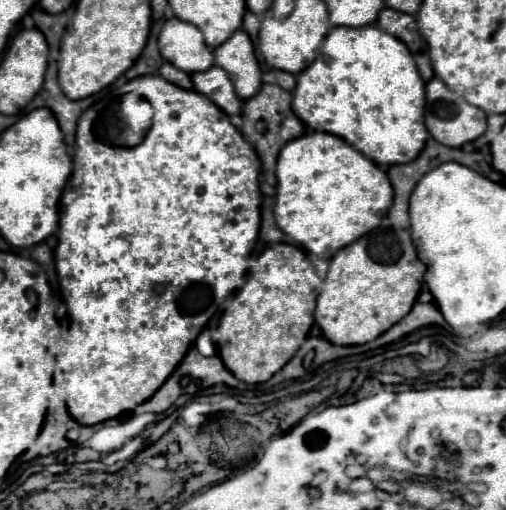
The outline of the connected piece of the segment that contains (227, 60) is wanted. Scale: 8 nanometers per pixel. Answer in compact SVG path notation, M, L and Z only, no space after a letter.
M237 30L229 42L223 42L213 50L215 64L221 66L229 78L233 78L233 86L237 96L247 100L261 88L261 68L257 64L255 47L245 30Z

